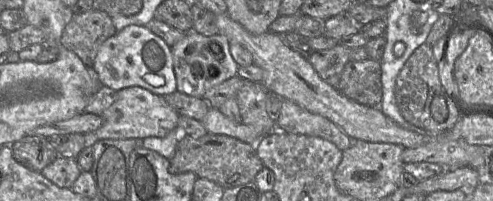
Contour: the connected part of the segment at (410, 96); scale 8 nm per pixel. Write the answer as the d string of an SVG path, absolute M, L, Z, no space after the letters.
M426 42L409 57L397 76L395 99L402 116L432 135L444 134L460 120L457 110L441 83L433 47Z

